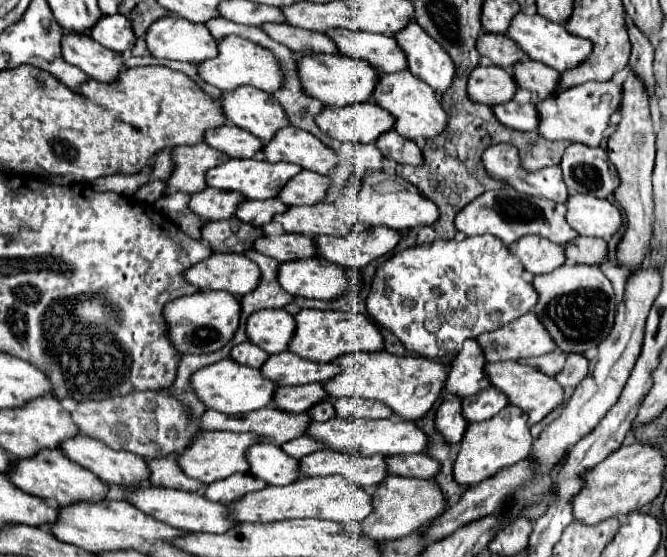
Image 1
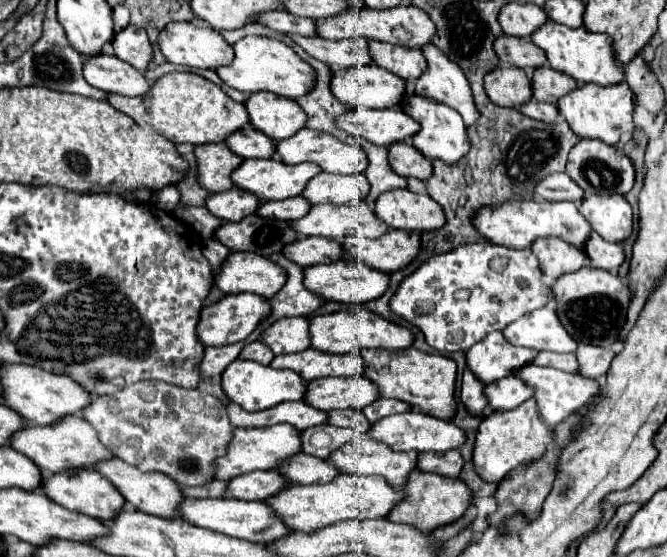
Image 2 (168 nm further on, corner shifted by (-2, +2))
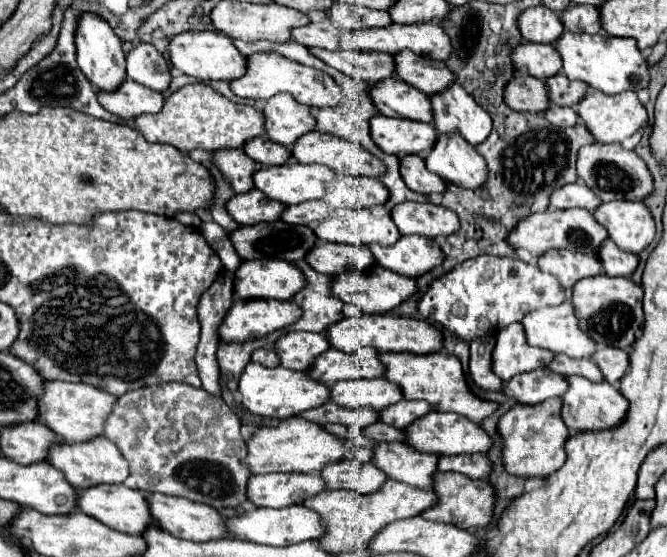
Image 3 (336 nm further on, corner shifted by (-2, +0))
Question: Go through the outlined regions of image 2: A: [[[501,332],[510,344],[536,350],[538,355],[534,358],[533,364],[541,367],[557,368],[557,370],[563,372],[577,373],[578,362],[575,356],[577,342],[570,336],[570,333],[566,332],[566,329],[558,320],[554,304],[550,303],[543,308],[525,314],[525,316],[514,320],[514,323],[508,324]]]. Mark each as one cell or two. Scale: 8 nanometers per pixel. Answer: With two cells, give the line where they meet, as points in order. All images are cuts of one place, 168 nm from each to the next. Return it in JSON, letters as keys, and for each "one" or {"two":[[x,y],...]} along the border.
{"A":{"two":[[538,352],[548,350],[574,353]]}}

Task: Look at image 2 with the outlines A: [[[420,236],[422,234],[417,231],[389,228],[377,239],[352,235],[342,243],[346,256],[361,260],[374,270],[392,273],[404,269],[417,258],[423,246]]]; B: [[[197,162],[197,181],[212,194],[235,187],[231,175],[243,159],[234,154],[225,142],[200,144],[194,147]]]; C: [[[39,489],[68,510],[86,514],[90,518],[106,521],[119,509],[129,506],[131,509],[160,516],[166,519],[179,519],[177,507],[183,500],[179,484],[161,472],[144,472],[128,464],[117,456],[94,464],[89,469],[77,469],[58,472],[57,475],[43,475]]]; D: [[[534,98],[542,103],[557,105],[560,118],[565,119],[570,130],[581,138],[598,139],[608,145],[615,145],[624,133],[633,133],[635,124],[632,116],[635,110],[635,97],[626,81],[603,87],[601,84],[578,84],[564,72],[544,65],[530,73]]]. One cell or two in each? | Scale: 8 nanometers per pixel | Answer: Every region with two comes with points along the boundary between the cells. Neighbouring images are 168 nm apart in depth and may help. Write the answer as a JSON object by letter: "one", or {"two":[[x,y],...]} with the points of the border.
{"A":"one","B":"one","C":{"two":[[92,468],[103,475],[117,489],[126,505]]},"D":{"two":[[578,84],[572,91],[565,93],[557,101],[557,104]]}}

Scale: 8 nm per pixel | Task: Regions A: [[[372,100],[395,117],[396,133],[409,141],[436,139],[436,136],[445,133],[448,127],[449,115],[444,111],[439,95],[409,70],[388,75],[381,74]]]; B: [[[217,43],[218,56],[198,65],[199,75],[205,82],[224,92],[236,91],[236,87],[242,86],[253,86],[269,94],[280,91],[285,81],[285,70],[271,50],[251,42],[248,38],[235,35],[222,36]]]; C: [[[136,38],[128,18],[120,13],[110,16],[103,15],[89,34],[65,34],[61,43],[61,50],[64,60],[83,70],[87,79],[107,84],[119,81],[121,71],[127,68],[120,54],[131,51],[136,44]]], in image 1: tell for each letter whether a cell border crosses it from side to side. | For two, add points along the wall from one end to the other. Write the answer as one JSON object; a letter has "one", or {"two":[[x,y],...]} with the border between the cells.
{"A":"one","B":"one","C":{"two":[[87,34],[106,48],[119,54]]}}

